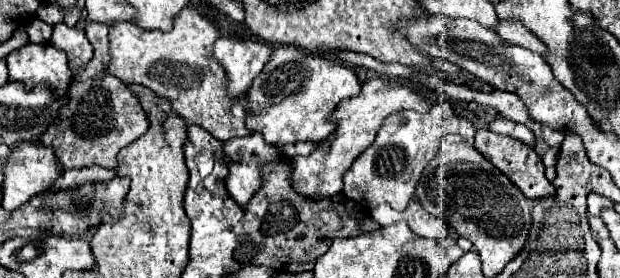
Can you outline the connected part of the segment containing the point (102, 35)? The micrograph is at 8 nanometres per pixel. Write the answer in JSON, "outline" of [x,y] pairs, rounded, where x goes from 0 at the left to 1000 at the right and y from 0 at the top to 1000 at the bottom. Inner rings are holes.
{"outline":[[[137,86],[137,122],[153,194],[147,223],[140,223],[140,237],[118,273],[118,295],[111,302],[108,331],[111,338],[108,381],[102,381],[102,403],[95,410],[92,439],[85,439],[79,468],[73,468],[73,482],[63,489],[56,511],[85,532],[89,568],[98,590],[102,619],[144,597],[185,612],[192,540],[218,511],[240,460],[240,432],[218,331],[198,288],[182,281],[179,266],[169,259],[169,237],[176,230],[173,115],[176,115],[173,86]]]}

